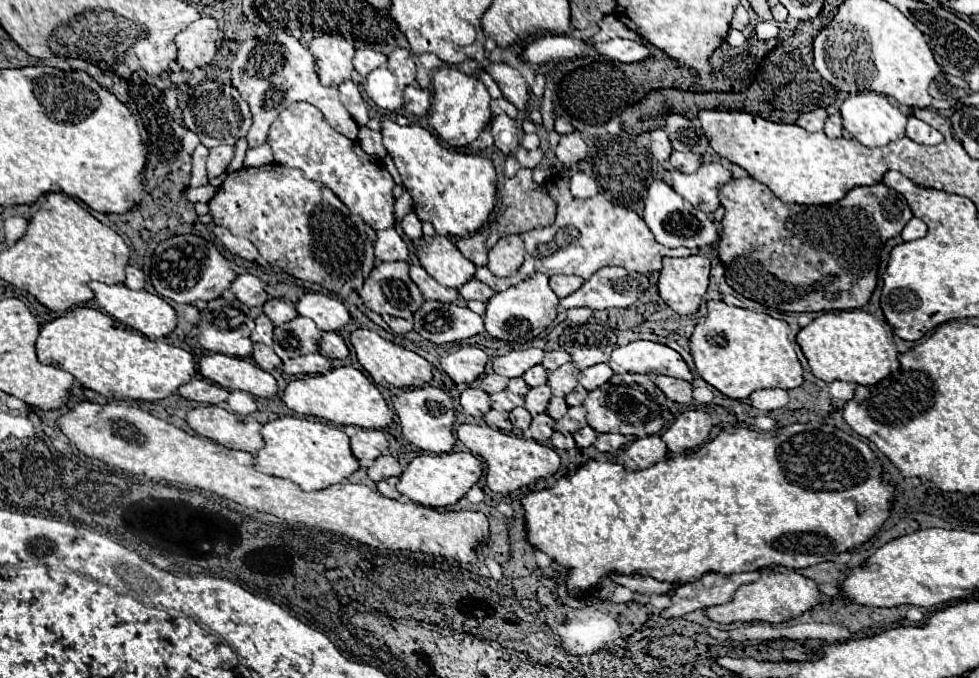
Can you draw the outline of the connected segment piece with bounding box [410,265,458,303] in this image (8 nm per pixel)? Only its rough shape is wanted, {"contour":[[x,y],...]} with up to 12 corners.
{"contour":[[420,265],[410,267],[410,277],[424,299],[454,303],[456,289],[440,285]]}

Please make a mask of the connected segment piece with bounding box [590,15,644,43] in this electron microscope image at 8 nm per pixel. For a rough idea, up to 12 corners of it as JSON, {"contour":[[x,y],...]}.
{"contour":[[616,15],[600,21],[600,31],[590,43],[614,37],[644,43],[640,35],[630,31]]}

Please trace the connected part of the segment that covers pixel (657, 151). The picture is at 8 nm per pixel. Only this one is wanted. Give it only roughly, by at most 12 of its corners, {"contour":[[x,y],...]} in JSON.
{"contour":[[664,129],[650,133],[650,153],[660,163],[668,161],[672,145]]}

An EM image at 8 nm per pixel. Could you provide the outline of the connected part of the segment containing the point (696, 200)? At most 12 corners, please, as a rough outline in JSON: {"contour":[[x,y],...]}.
{"contour":[[702,163],[690,175],[670,171],[674,191],[704,213],[720,207],[730,165]]}

